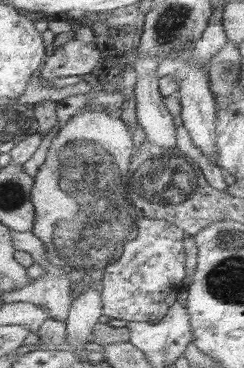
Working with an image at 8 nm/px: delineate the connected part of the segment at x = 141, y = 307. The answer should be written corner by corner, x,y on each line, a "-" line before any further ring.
139,217
136,225
137,236
124,243
120,256
110,261
110,266
102,271
102,312
110,319
127,322
147,322
157,324
177,303
177,296
185,295
185,238
187,233
165,219

